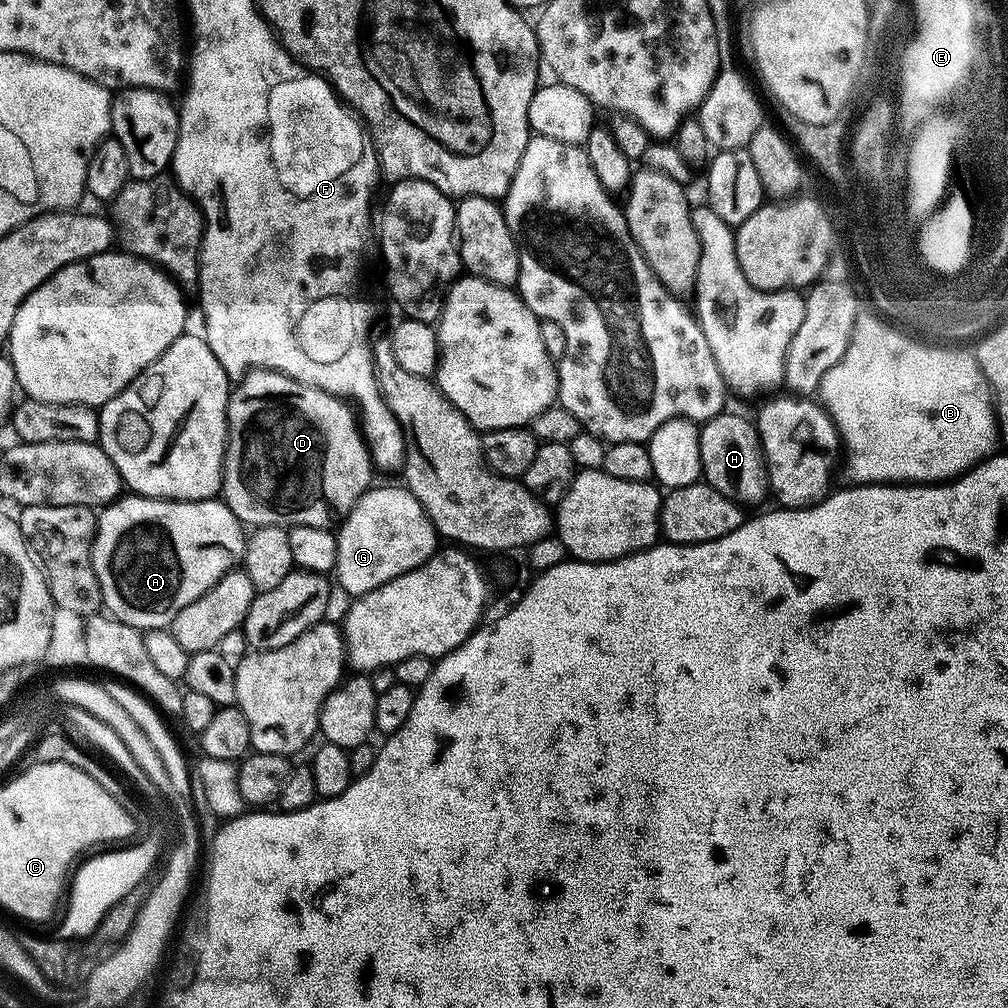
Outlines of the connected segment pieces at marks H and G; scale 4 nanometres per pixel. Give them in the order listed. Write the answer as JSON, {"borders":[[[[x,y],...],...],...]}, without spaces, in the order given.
{"borders":[[[[731,410],[721,412],[712,420],[703,421],[700,428],[700,471],[703,483],[744,506],[758,503],[770,492],[768,467],[755,423],[749,417],[747,420],[744,416],[735,416]]],[[[373,486],[365,492],[357,504],[350,510],[350,514],[339,525],[336,532],[336,567],[334,580],[340,583],[344,592],[349,592],[349,597],[364,596],[370,590],[422,566],[432,555],[438,551],[438,533],[432,520],[424,512],[424,507],[416,501],[414,494],[407,487],[379,488]]]]}

